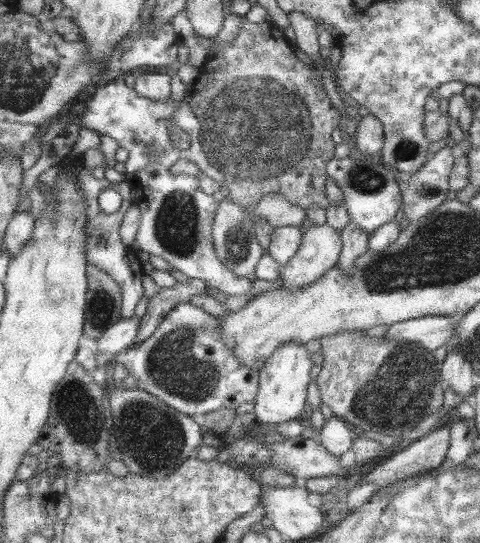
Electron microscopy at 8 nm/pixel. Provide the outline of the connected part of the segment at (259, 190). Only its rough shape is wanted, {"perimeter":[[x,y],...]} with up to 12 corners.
{"perimeter":[[242,16],[190,106],[228,200],[326,211],[339,115],[275,23]]}

